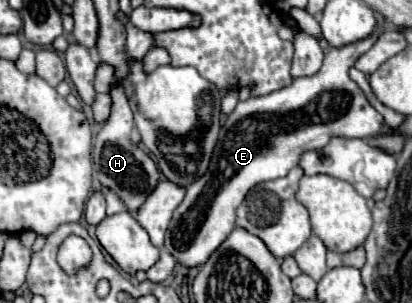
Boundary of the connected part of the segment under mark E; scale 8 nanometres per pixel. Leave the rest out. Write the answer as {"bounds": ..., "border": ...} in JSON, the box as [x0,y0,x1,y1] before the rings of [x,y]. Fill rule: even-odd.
{"bounds":[164,28,384,268],"border":[[[376,28],[358,42],[330,48],[322,68],[314,76],[296,78],[290,86],[272,94],[250,96],[248,100],[238,102],[220,128],[220,138],[206,174],[186,188],[184,202],[174,210],[168,228],[170,244],[164,244],[164,248],[180,264],[186,268],[204,264],[234,230],[236,208],[248,190],[260,182],[286,176],[288,170],[298,164],[300,154],[326,146],[332,136],[368,138],[382,130],[384,116],[348,76],[348,68],[360,54],[374,46],[380,32],[382,28]]]}

